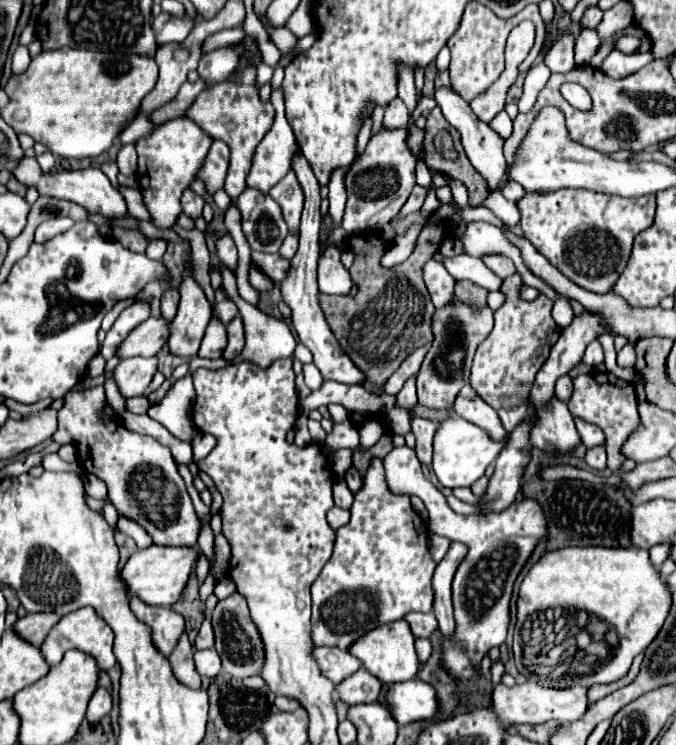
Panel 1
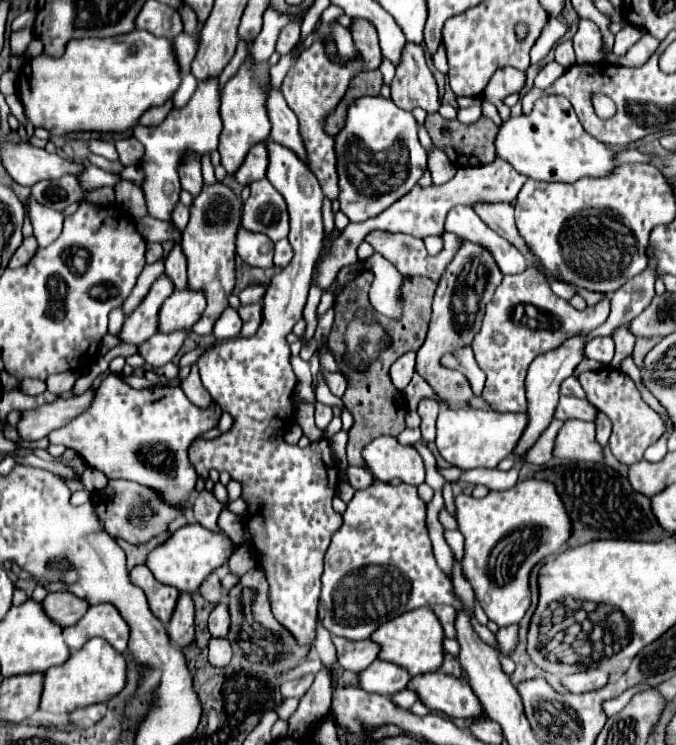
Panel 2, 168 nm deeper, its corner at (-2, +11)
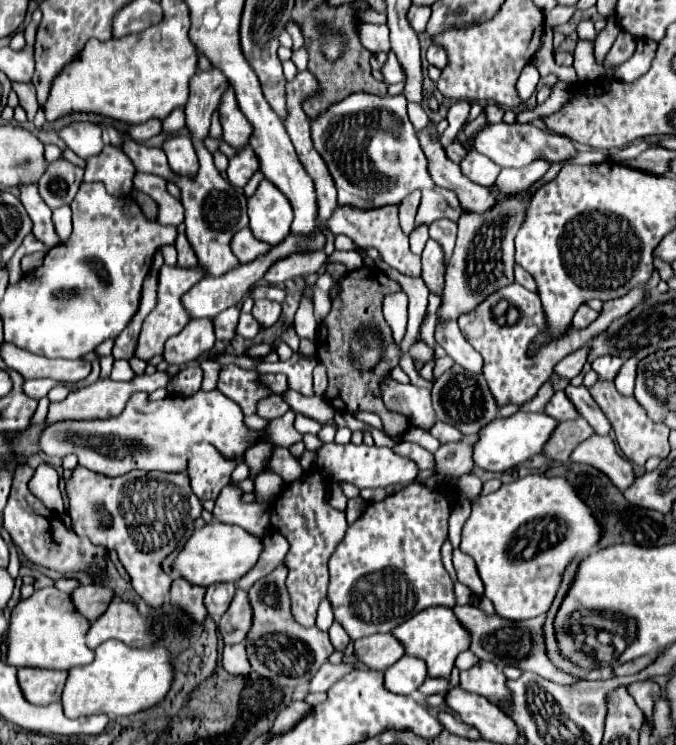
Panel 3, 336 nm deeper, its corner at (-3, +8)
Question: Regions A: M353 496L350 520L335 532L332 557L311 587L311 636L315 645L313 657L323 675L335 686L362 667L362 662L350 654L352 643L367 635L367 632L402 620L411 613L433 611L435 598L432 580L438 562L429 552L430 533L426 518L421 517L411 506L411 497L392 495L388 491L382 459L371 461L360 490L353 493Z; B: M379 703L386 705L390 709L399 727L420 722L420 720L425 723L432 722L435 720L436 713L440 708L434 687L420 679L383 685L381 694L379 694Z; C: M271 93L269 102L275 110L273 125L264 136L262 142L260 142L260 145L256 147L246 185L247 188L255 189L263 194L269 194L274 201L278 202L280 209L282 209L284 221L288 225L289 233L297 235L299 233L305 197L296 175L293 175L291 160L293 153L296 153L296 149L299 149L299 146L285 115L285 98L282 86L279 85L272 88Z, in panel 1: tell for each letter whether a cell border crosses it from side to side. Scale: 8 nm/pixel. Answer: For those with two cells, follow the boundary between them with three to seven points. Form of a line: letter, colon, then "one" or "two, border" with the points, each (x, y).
A: two, border (315, 647), (322, 645), (335, 646), (341, 650), (348, 651)
B: one
C: two, border (291, 169), (268, 191), (269, 193)

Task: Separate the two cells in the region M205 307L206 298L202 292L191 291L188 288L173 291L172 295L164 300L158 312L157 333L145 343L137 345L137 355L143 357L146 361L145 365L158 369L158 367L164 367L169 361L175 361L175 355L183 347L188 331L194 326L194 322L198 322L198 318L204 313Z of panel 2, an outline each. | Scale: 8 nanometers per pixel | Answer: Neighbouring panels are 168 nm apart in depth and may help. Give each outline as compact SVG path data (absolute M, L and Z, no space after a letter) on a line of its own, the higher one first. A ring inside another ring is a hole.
M188 288L173 291L158 312L157 332L167 334L189 331L194 322L198 322L205 307L206 298L202 292Z
M187 330L167 334L157 332L145 343L137 345L137 355L143 357L148 367L154 367L154 369L164 367L169 361L175 361L175 355L183 347L187 334Z

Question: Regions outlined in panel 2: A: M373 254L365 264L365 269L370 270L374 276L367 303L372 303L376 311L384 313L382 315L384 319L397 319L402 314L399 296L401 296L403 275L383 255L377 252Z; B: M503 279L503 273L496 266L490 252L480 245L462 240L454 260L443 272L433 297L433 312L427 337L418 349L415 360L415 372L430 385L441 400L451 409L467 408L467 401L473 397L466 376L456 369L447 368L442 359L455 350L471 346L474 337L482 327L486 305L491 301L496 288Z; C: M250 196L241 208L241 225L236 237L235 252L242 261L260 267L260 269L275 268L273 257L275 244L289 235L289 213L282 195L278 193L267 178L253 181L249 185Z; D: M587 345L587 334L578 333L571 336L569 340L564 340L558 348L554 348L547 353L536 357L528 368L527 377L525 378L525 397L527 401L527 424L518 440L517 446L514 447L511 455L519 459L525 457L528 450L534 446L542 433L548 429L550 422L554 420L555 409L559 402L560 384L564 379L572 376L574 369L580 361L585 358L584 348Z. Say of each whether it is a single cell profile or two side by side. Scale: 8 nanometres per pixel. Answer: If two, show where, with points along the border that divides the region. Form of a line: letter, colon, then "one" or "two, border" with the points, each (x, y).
A: one
B: one
C: two, border (242, 227), (251, 232), (261, 232), (275, 243)
D: one

